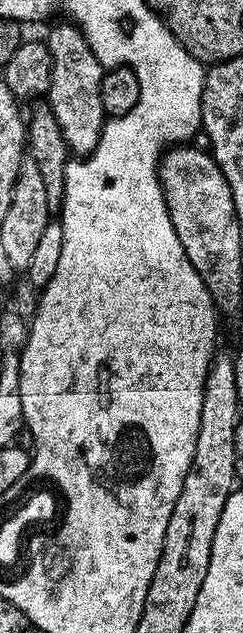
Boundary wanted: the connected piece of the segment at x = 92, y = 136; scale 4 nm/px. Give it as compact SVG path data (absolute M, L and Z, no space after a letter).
M69 21L66 22L52 27L50 35L45 35L44 38L46 48L50 51L48 101L64 132L66 147L70 149L71 155L85 156L96 148L102 135L102 125L108 120L104 104L100 100L100 84L104 68L96 60L81 30Z

